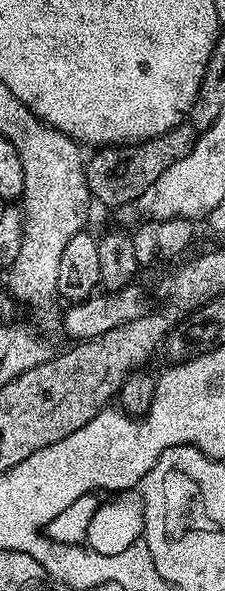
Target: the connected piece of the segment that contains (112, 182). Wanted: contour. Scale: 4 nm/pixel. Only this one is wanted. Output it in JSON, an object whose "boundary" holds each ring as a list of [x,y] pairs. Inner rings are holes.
{"boundary":[[[181,121],[177,127],[171,127],[153,139],[93,150],[92,156],[89,154],[84,164],[89,196],[108,207],[120,207],[123,203],[135,204],[136,198],[150,189],[150,185],[154,185],[154,181],[158,181],[158,177],[162,177],[170,165],[175,165],[177,161],[182,161],[182,157],[188,156],[190,149],[194,149],[197,138],[198,132],[191,122]]]}

